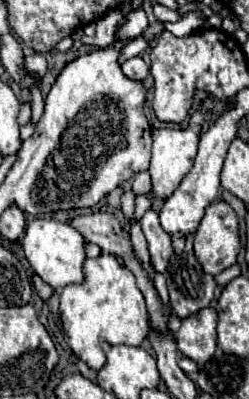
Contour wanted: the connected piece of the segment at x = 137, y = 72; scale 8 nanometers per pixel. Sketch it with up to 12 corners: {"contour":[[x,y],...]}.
{"contour":[[140,56],[122,64],[130,80],[144,82],[150,68]]}

